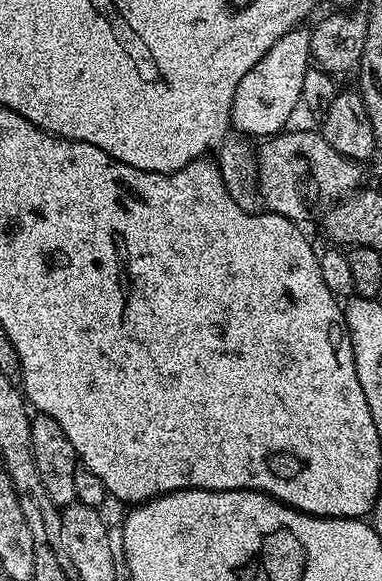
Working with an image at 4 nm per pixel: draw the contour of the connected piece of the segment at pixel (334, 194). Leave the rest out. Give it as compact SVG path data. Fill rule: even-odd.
M292 129L261 142L262 150L257 150L256 153L256 193L261 204L262 201L266 204L263 206L267 210L279 213L281 217L287 217L289 221L303 223L302 221L310 221L313 217L321 218L331 207L355 192L363 184L361 183L363 166L357 161L341 157L336 147L332 147L332 143L328 143L328 139L322 137L321 132Z

